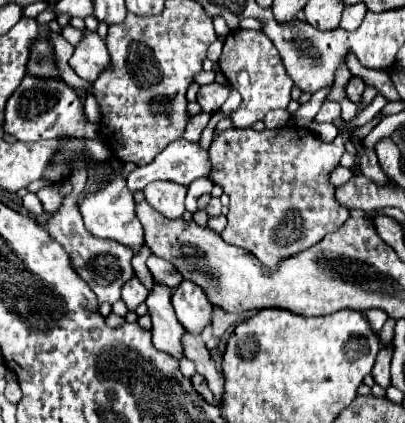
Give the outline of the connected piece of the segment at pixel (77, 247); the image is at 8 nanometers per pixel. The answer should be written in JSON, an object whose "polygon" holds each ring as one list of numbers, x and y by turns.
{"polygon":[[77,170,71,176,71,184,73,184,73,192,69,196,65,196,65,202,61,204,61,208,49,218,47,230,49,234,71,252,71,260,73,260,73,268,85,278,85,282,91,286,91,290,97,294,99,302,109,302,115,304,121,296,121,286,135,274,131,268,131,258,133,258,133,250,125,248,113,240,101,240,95,238,85,226,83,226,83,218,81,212,77,208,77,198,79,194,85,190,87,184,87,170]]}

